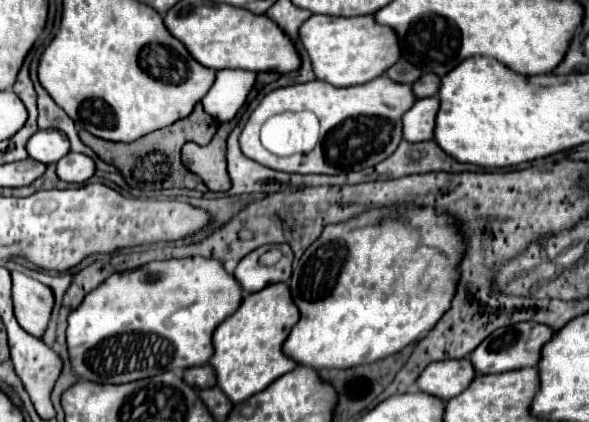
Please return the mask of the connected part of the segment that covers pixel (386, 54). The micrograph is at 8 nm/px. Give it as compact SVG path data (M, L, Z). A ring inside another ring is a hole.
M310 16L298 30L304 44L314 76L336 88L352 84L366 84L376 76L382 76L400 58L398 38L388 26L380 26L372 16L358 18L334 18L334 16Z

